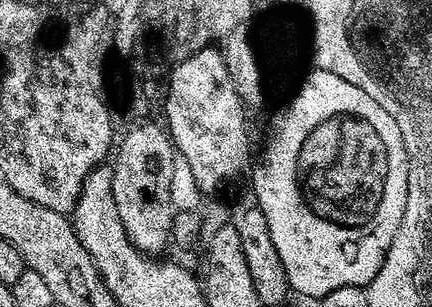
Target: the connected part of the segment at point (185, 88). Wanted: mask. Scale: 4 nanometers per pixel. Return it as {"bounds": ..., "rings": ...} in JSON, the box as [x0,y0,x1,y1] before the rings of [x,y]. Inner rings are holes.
{"bounds":[161,46,251,194],"rings":[[[212,46],[205,49],[201,49],[199,52],[192,53],[191,56],[185,57],[183,60],[178,61],[174,65],[176,67],[171,72],[171,81],[165,84],[165,95],[166,100],[161,105],[161,112],[167,115],[167,122],[165,121],[165,129],[171,138],[172,143],[175,145],[175,151],[183,160],[187,163],[186,171],[193,179],[197,182],[197,186],[205,194],[211,194],[218,190],[222,184],[227,184],[230,182],[234,176],[239,176],[242,174],[242,167],[244,166],[247,159],[251,156],[251,136],[247,133],[247,115],[249,115],[248,109],[244,107],[243,100],[237,94],[237,86],[233,86],[233,78],[227,76],[227,67],[223,65],[223,58],[218,47]]]}

